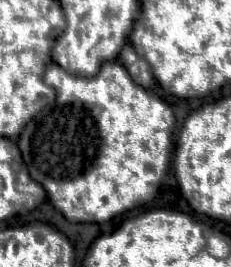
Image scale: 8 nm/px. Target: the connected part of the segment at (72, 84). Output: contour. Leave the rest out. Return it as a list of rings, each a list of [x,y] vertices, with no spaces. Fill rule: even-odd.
[[[118,61],[104,63],[94,77],[76,77],[56,63],[46,69],[44,81],[56,89],[56,105],[28,123],[18,147],[32,179],[48,191],[52,205],[72,223],[104,223],[152,201],[172,155],[174,113],[170,105],[134,83]]]

